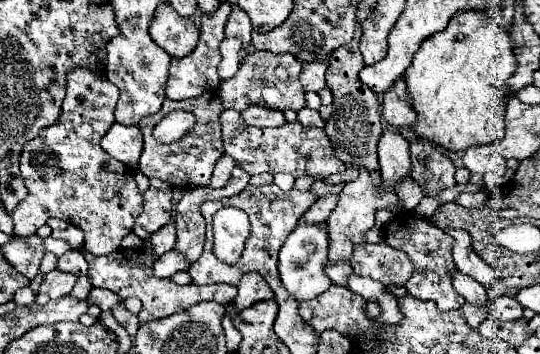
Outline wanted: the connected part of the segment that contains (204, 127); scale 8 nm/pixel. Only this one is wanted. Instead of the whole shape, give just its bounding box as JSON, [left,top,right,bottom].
[139,92,223,188]

